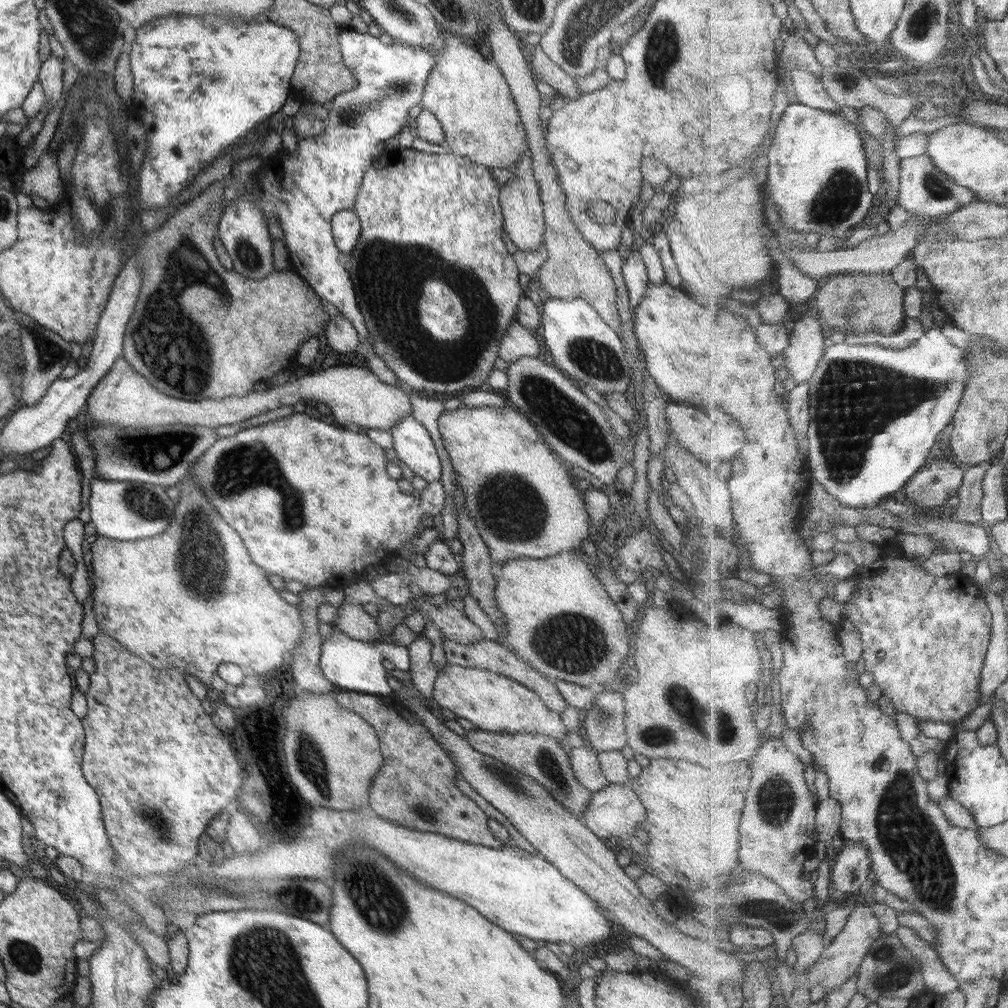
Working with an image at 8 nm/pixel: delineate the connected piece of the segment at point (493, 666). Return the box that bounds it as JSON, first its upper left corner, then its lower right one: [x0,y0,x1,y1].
[442,639,568,714]

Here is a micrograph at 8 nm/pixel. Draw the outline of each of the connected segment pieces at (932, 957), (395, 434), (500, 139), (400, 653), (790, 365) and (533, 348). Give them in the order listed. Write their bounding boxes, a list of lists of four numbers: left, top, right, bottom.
[[897,926,960,995],[389,415,441,482],[420,36,528,169],[318,624,410,697],[783,316,828,384],[498,321,544,363]]

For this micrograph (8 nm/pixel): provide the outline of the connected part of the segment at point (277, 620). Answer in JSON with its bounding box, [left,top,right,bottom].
[90,473,302,694]

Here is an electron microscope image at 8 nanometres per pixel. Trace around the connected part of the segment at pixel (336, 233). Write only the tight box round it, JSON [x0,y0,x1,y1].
[331,209,361,256]

